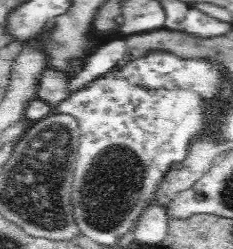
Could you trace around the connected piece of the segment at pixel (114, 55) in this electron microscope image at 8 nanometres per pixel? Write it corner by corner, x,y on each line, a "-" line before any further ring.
120,39
102,45
100,49
88,57
83,68
71,77
70,88
76,91
80,87
84,87
89,81
94,81
100,75
108,73
116,67
120,59
124,59
124,55
126,55
126,43

